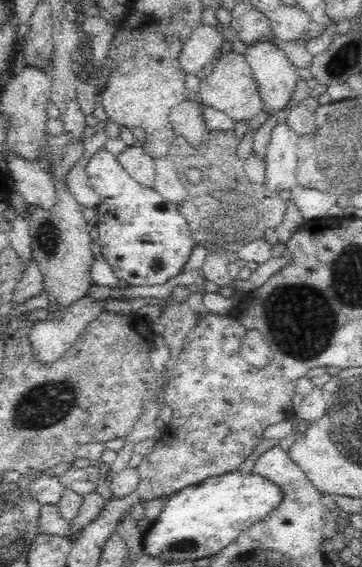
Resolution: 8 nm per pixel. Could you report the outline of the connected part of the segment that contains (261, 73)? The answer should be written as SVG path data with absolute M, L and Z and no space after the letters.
M258 40L258 42L250 44L246 49L245 57L260 91L263 111L268 116L274 116L276 112L284 110L292 98L296 81L299 80L298 68L289 61L289 58L282 52L279 45L274 43L274 40Z

